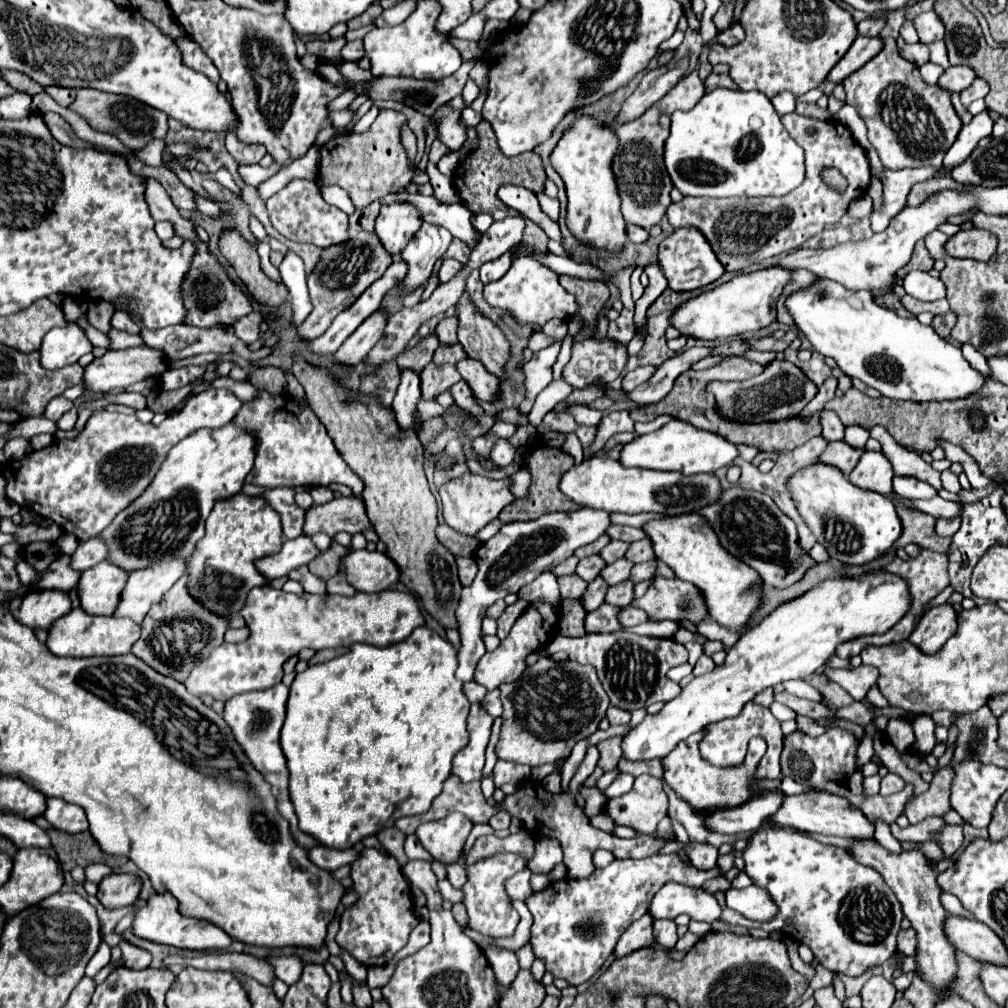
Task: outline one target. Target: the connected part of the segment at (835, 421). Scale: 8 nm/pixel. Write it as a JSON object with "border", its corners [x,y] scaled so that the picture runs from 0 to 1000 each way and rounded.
{"border":[[[817,406],[813,410],[813,422],[815,422],[815,432],[821,438],[831,438],[837,434],[837,422],[833,420],[833,414],[827,408]]]}

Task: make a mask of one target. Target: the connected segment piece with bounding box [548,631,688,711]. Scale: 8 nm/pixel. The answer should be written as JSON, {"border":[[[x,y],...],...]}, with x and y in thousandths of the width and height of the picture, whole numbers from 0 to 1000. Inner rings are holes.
{"border":[[[611,626],[611,628],[583,628],[577,632],[560,632],[552,630],[544,638],[544,646],[562,646],[565,656],[589,660],[593,666],[593,674],[597,676],[605,699],[629,705],[635,701],[643,701],[651,695],[665,695],[675,689],[675,680],[661,672],[665,662],[677,660],[683,656],[683,646],[677,638],[665,632],[641,632],[631,630],[625,626]]]}

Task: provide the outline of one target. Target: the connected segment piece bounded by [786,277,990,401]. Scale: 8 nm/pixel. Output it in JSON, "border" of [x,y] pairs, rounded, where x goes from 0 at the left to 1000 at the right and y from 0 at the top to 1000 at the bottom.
{"border":[[[808,277],[802,285],[792,287],[780,295],[780,307],[788,316],[792,328],[806,340],[806,344],[817,354],[825,354],[835,370],[845,376],[857,378],[861,384],[871,386],[875,392],[883,396],[895,398],[940,398],[940,396],[956,396],[968,388],[972,388],[980,372],[968,368],[954,352],[952,344],[935,336],[923,322],[915,322],[909,314],[891,314],[887,309],[873,305],[867,301],[865,291],[861,289],[845,289],[833,281],[825,281],[823,277]]]}

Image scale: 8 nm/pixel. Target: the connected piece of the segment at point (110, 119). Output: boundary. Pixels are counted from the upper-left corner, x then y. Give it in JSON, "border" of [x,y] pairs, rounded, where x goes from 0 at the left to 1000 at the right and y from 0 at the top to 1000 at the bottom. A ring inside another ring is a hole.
{"border":[[[79,88],[73,102],[69,104],[71,110],[79,112],[95,130],[109,132],[117,136],[125,146],[129,148],[141,148],[149,138],[153,136],[163,136],[167,130],[167,114],[151,108],[149,104],[143,104],[141,100],[123,96],[123,94],[113,94],[113,92],[103,92],[95,88]]]}

